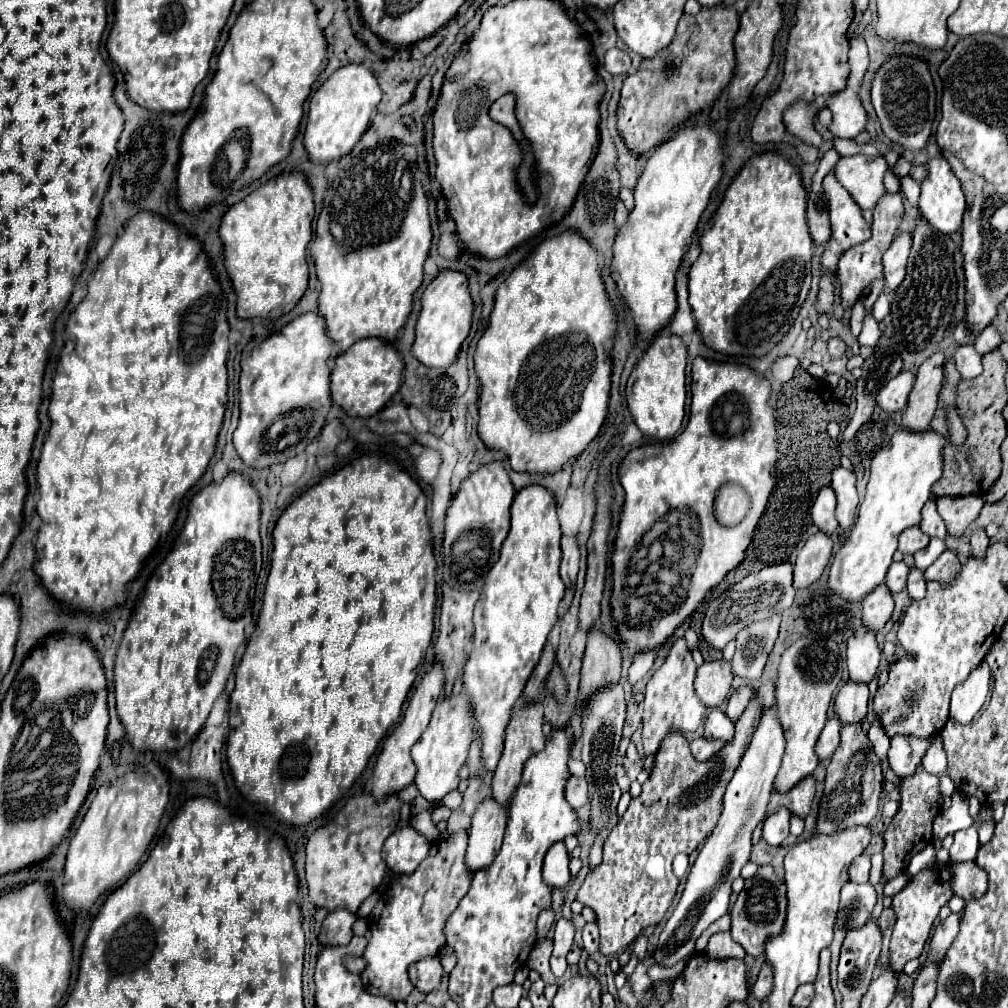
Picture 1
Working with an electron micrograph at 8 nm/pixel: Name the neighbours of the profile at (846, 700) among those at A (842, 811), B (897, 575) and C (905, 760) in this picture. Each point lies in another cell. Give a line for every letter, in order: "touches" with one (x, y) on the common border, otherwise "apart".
A: touches (851, 722)
B: apart
C: apart

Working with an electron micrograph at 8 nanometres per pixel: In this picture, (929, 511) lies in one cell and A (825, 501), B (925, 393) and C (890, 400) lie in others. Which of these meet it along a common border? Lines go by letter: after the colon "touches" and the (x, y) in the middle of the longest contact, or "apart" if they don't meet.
A: apart
B: apart
C: apart

